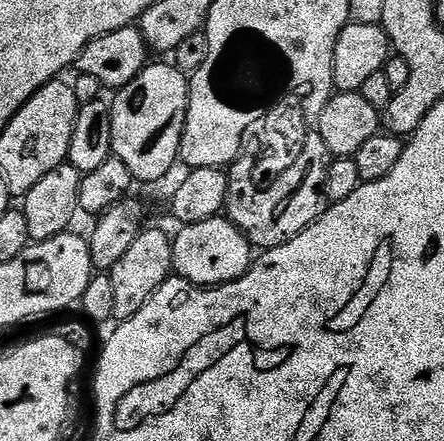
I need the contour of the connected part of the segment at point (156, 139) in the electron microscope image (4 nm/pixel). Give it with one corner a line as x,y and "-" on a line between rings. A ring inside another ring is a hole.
148,63
110,102
113,139
111,151
129,167
132,178
159,181
179,161
179,148
187,118
187,96
191,93
188,74
173,63

